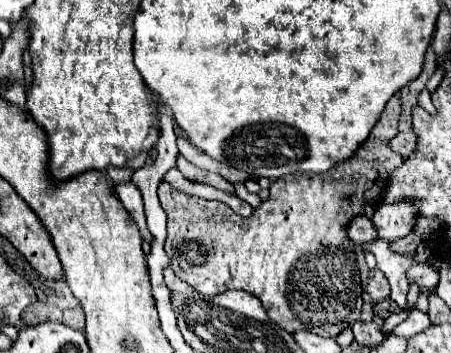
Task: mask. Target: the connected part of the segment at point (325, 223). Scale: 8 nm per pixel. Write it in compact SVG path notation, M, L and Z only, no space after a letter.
M394 95L386 103L386 111L374 125L368 139L350 159L338 163L324 175L296 173L276 179L270 186L270 199L262 201L262 205L246 219L220 201L198 199L176 191L168 183L160 183L158 197L168 215L168 237L164 249L174 273L182 281L190 283L200 295L218 295L228 289L242 289L256 295L268 317L288 333L306 329L322 337L338 337L346 327L352 327L352 323L360 319L362 307L362 285L358 265L354 261L354 243L348 239L344 227L354 215L362 213L366 203L378 203L376 199L384 189L388 171L402 163L402 157L388 149L388 139L398 133L398 117L400 97Z

